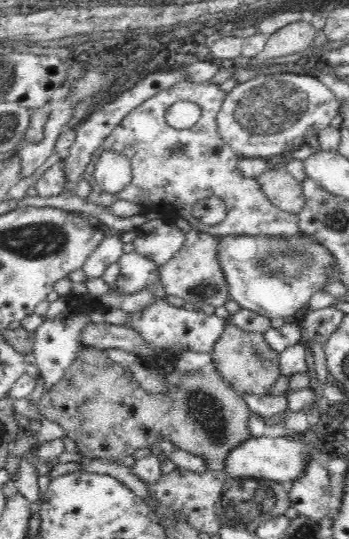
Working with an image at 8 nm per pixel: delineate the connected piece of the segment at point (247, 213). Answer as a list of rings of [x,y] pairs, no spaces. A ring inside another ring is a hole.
[[[183,80],[179,81],[177,85],[169,87],[169,89],[159,91],[159,93],[151,96],[147,101],[141,103],[139,107],[131,110],[131,113],[128,113],[123,118],[123,121],[120,121],[119,125],[116,125],[115,129],[105,138],[103,145],[99,146],[95,153],[93,153],[93,158],[83,176],[91,184],[92,188],[91,194],[86,198],[96,206],[109,209],[117,201],[122,200],[131,201],[139,206],[145,205],[145,207],[155,209],[159,213],[161,211],[165,211],[165,213],[169,211],[169,213],[175,213],[175,215],[179,215],[179,218],[187,220],[193,229],[217,238],[247,235],[253,237],[281,237],[287,243],[291,237],[301,237],[304,235],[299,230],[297,214],[282,211],[279,207],[273,205],[265,196],[259,181],[244,177],[241,174],[238,164],[242,157],[217,132],[216,116],[219,113],[219,109],[221,109],[221,105],[223,105],[223,101],[225,101],[225,95],[227,93],[219,88],[219,84],[216,85],[211,83],[211,81],[194,83],[191,80]],[[178,101],[190,101],[191,103],[196,103],[201,108],[201,117],[189,129],[175,129],[166,121],[167,109]],[[109,150],[125,155],[132,164],[133,180],[120,194],[107,194],[101,191],[94,179],[94,170],[100,155]],[[207,197],[219,197],[226,204],[227,216],[219,225],[204,225],[197,217],[193,216],[193,208],[197,201],[207,199]]]

